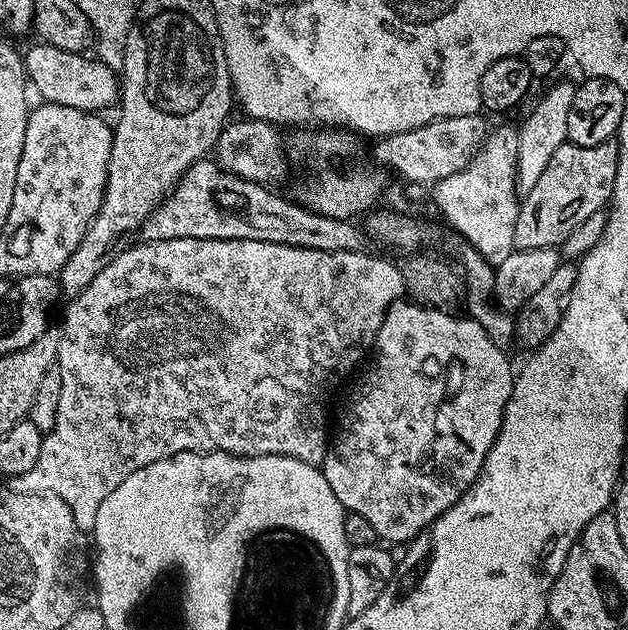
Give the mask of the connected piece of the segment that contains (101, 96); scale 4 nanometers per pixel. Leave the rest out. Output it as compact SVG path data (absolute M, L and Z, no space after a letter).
M40 41L23 54L23 69L27 81L40 94L43 102L61 104L78 110L103 112L106 106L120 101L121 82L116 71L94 57L87 58L86 53L63 51L47 42Z

